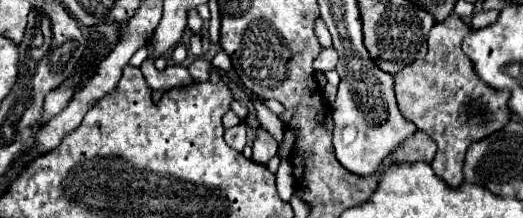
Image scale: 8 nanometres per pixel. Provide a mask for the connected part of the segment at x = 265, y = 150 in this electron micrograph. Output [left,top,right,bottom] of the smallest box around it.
[252,127,278,163]

